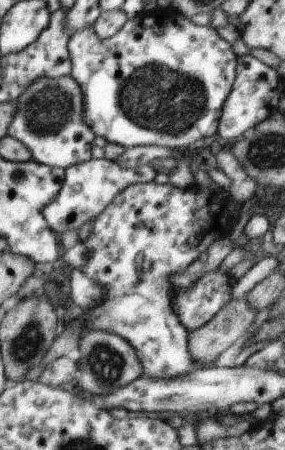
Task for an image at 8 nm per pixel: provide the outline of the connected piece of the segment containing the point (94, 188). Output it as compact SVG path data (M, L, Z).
M108 159L88 160L85 164L76 164L65 169L64 186L60 194L56 196L51 204L48 204L44 216L48 220L49 228L57 234L63 234L67 230L81 228L87 220L96 220L108 205L115 201L117 195L125 188L133 184L149 183L153 181L157 173L151 168L128 169L121 168L120 164Z

